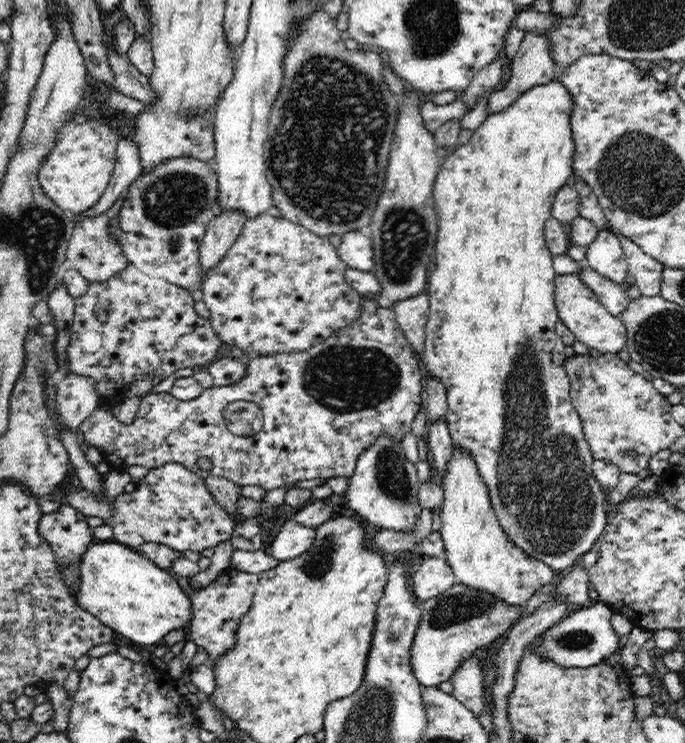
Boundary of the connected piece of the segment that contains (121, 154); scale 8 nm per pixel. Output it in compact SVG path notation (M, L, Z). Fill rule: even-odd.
M121 134L119 140L117 142L117 150L115 155L115 170L112 174L112 178L104 191L103 197L100 198L100 201L94 208L81 216L94 216L100 215L109 210L114 204L122 198L122 194L127 190L128 186L132 184L132 182L136 181L138 176L142 174L142 159L140 159L140 147L138 147L138 143L134 142L134 136L130 137L130 135Z

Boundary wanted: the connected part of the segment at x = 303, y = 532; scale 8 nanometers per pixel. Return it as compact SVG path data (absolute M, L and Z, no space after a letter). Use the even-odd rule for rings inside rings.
M294 519L286 521L271 542L270 555L276 561L289 561L304 554L316 538L315 529L302 526Z

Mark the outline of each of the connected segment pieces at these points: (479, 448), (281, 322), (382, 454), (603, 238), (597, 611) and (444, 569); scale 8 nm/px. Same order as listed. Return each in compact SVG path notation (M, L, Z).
M558 80L535 86L527 93L521 94L516 102L502 112L488 115L486 120L472 133L470 142L454 150L443 159L438 172L433 197L438 216L438 232L436 237L435 258L436 270L428 278L429 317L426 324L424 352L422 360L425 364L426 376L440 381L446 389L447 414L446 424L452 437L453 451L462 451L472 457L476 469L488 489L488 497L494 509L494 516L500 527L508 535L508 539L529 557L542 561L552 570L562 573L580 560L582 555L593 550L598 537L605 532L608 514L606 513L607 493L596 480L592 470L595 461L589 449L587 438L581 423L578 410L571 403L571 380L566 371L565 363L568 357L564 353L565 344L555 331L559 314L555 305L555 278L558 276L553 267L553 254L549 251L544 227L551 218L551 209L556 193L566 185L573 173L573 155L575 144L570 129L570 110L572 110L572 95Z
M263 213L246 221L236 242L228 248L220 262L204 274L200 284L201 300L208 309L208 321L218 338L225 344L238 347L251 358L301 353L339 333L340 329L350 326L361 315L366 296L348 285L348 269L337 248L328 241L328 236L314 234L282 216Z
M384 432L358 454L345 497L348 498L348 506L356 510L356 514L360 514L367 524L388 530L412 530L423 509L418 500L421 484L416 465L406 458L400 440Z
M610 225L598 228L594 242L586 246L585 261L586 266L596 270L597 274L621 285L629 275L629 268L620 233L615 232Z
M604 602L572 609L565 620L556 623L546 632L546 640L540 646L540 653L564 667L585 668L608 661L610 656L620 652L626 640L612 627L613 613L614 610Z
M420 557L411 572L411 579L413 595L422 603L458 584L446 559L438 557Z

